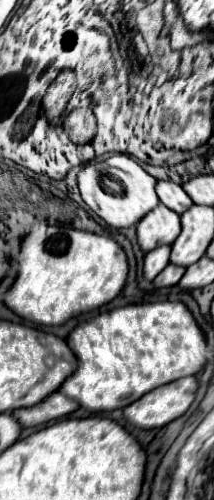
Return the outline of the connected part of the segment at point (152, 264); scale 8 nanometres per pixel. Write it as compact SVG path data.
M156 247L154 251L148 251L144 257L144 275L148 281L152 281L166 265L170 263L170 247Z

